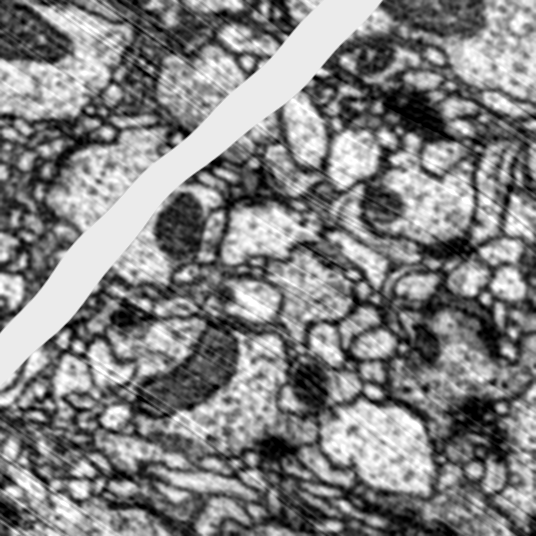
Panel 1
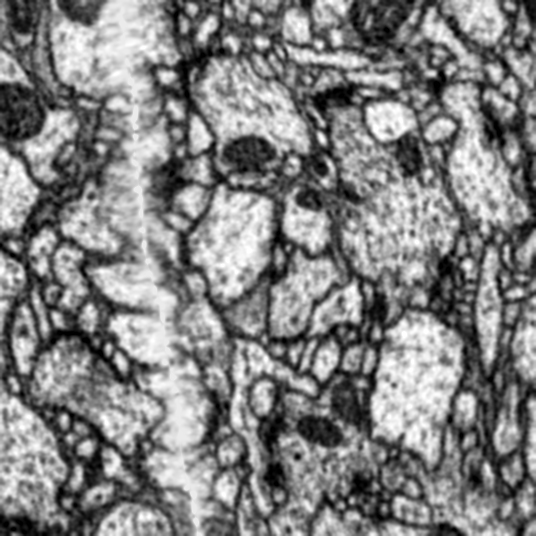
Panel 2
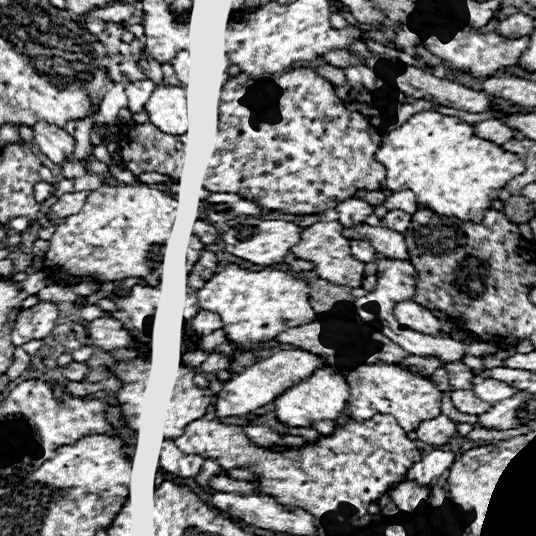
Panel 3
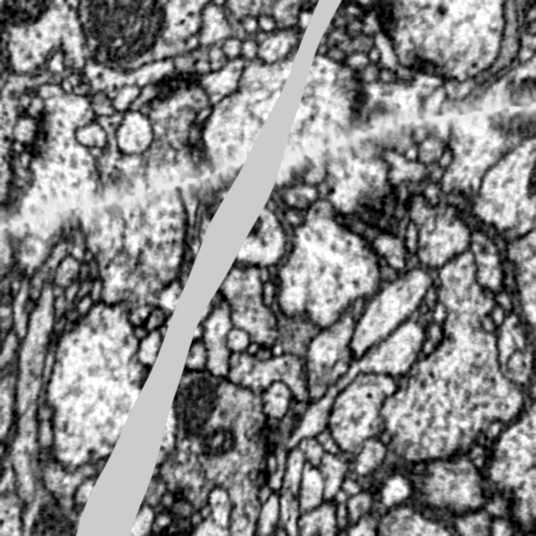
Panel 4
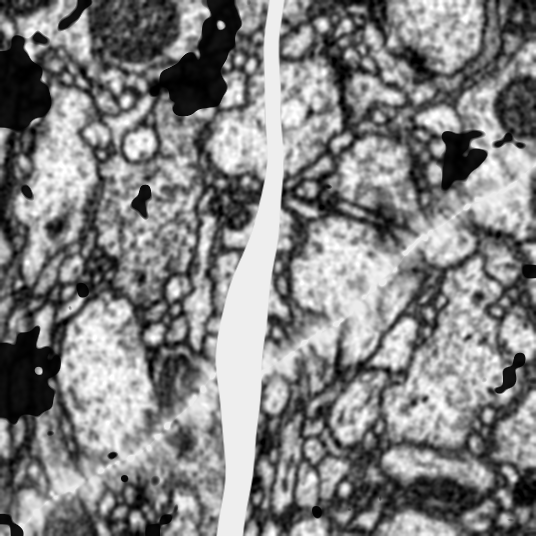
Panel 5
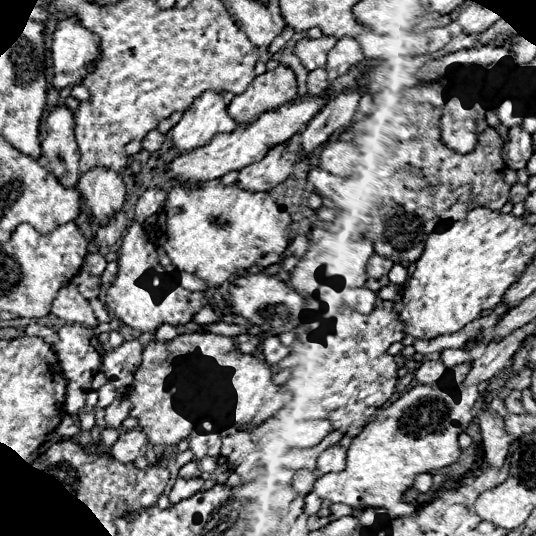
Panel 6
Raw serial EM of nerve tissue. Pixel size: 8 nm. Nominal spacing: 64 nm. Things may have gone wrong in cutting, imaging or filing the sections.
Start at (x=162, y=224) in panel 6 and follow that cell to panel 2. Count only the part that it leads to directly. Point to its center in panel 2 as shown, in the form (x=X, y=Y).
(x=234, y=241)

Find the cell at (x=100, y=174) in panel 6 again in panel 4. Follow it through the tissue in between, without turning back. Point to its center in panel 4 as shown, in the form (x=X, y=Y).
(x=440, y=236)

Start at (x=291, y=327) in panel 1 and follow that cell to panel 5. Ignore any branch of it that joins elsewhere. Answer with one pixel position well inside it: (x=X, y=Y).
(x=224, y=270)

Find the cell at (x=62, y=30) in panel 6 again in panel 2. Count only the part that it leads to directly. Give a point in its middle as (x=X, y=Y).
(x=25, y=341)

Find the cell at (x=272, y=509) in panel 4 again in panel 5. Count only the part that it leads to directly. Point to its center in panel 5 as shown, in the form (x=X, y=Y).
(x=250, y=532)

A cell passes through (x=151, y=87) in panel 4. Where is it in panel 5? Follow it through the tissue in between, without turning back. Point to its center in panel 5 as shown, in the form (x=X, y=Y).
(x=119, y=125)

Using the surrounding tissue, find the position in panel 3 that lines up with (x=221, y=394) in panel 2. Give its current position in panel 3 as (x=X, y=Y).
(x=403, y=357)

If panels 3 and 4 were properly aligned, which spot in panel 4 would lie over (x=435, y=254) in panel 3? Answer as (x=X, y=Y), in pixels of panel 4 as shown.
(x=213, y=408)

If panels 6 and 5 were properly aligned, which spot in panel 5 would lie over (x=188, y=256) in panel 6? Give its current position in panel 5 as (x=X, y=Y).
(x=352, y=233)

